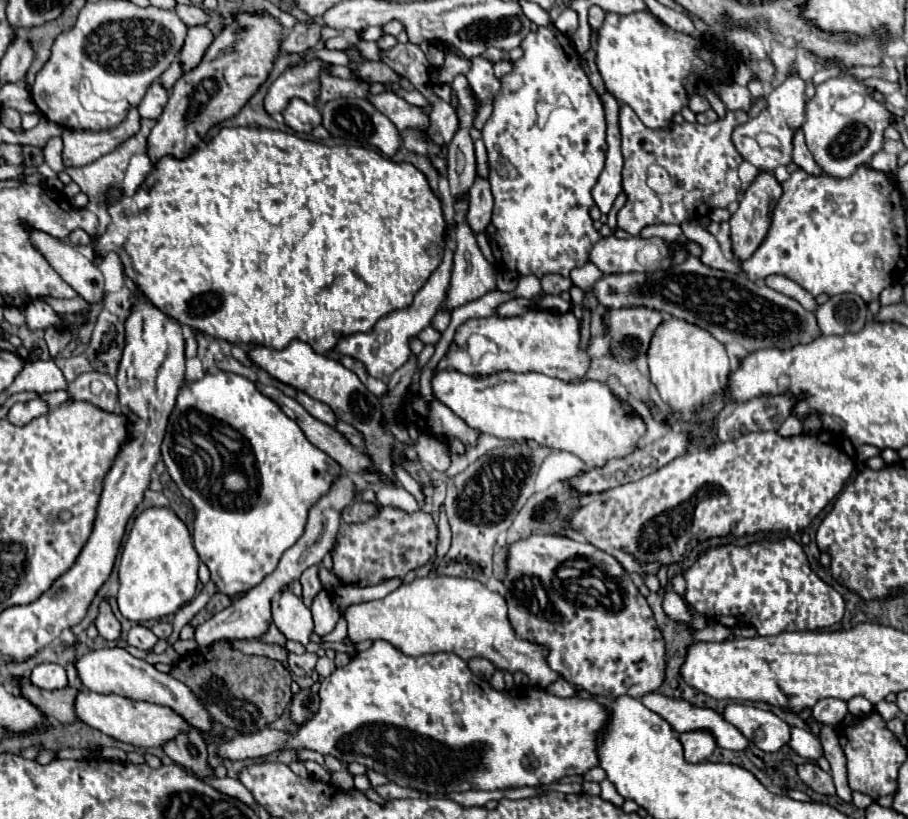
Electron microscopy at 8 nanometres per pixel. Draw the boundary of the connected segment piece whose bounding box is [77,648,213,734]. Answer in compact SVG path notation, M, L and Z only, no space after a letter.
M103 648L103 650L85 652L77 660L77 672L79 672L83 686L93 692L119 694L131 700L143 700L143 702L153 702L159 706L169 706L171 710L175 710L175 714L185 718L191 726L195 726L203 734L209 734L213 730L211 714L203 710L203 702L199 702L199 698L195 698L195 694L191 694L191 690L187 690L183 682L171 678L171 674L159 672L153 664L131 656L123 648Z

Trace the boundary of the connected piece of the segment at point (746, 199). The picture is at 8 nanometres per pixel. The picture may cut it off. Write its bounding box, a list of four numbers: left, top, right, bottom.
[729,172,781,260]

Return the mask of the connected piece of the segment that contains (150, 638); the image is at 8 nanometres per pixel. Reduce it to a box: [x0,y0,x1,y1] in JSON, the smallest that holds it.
[127,624,157,652]

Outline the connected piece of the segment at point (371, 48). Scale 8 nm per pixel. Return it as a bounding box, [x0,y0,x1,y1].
[354,40,381,61]

